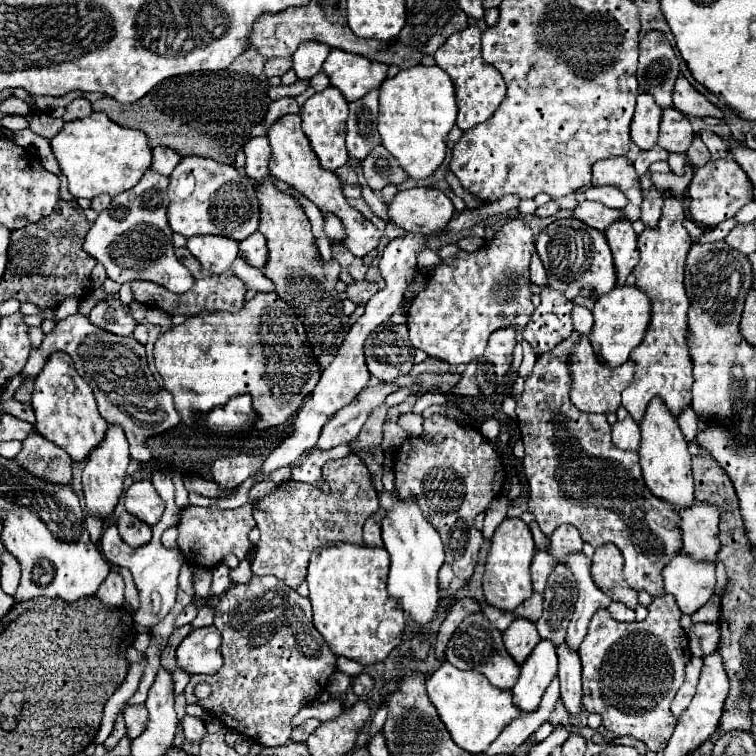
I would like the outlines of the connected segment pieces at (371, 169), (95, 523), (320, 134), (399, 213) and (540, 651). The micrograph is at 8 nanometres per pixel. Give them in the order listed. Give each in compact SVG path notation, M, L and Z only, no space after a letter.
M375 147L375 151L363 161L363 175L373 191L383 189L385 185L401 185L409 177L407 173L399 167L397 159L383 147Z
M89 515L85 520L85 525L87 525L87 531L90 535L90 539L96 546L98 546L104 529L103 521L98 517L93 517L93 515Z
M327 87L321 93L315 93L313 97L309 97L301 109L301 119L303 119L303 133L307 135L311 149L315 151L315 155L319 157L319 163L323 169L327 171L335 171L339 167L343 167L349 161L347 149L345 149L345 121L349 115L349 107L347 101L343 99L343 95L335 89L335 87Z
M427 187L399 191L389 205L391 223L403 227L409 233L431 235L445 231L451 215L451 199L443 191Z
M541 641L521 665L521 675L513 687L513 703L523 713L539 709L547 685L557 677L557 653L551 641Z

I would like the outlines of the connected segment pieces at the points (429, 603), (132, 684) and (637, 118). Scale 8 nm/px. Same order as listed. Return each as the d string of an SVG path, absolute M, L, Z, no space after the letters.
M397 501L387 509L381 521L381 529L383 529L385 549L391 555L387 591L391 593L391 597L399 599L407 617L415 619L421 631L427 633L437 617L437 605L439 605L437 575L441 565L445 563L443 541L435 531L435 527L423 517L421 509L415 503L405 503L405 501Z
M143 659L137 665L131 665L123 685L105 703L105 711L103 711L103 719L101 719L101 729L99 729L97 737L95 737L95 741L105 741L111 735L111 731L115 727L115 719L121 715L121 711L127 705L127 701L131 699L131 695L137 691L137 685L139 685L143 669L145 669L145 663L147 663L147 659Z
M641 93L637 97L635 115L631 121L631 139L639 149L653 149L657 145L661 113L663 109L655 105L651 95Z

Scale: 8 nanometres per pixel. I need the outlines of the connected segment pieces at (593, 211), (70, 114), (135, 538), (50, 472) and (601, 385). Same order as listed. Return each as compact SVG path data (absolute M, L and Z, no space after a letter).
M591 201L579 203L579 207L575 209L575 215L573 217L585 221L587 225L595 227L597 231L605 231L611 223L621 221L621 219L627 219L623 211L609 209L609 207L603 207L601 203L591 203Z
M75 99L73 103L67 105L65 113L63 113L63 121L75 121L75 119L83 119L91 113L91 103L89 99Z
M129 513L119 515L117 527L119 527L123 541L131 547L141 547L141 545L149 543L149 539L151 539L151 527Z
M31 433L23 441L23 449L17 455L19 463L33 475L51 479L55 483L71 483L73 461L55 443L47 443L39 433Z
M581 337L575 349L569 355L569 371L571 371L571 403L585 413L613 413L621 405L621 391L631 383L635 373L635 363L627 361L617 369L607 367L591 349L589 337Z

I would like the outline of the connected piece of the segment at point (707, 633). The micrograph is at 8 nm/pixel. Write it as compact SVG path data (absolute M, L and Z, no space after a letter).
M695 623L689 637L701 637L701 647L707 653L717 649L719 643L719 627L715 623Z

